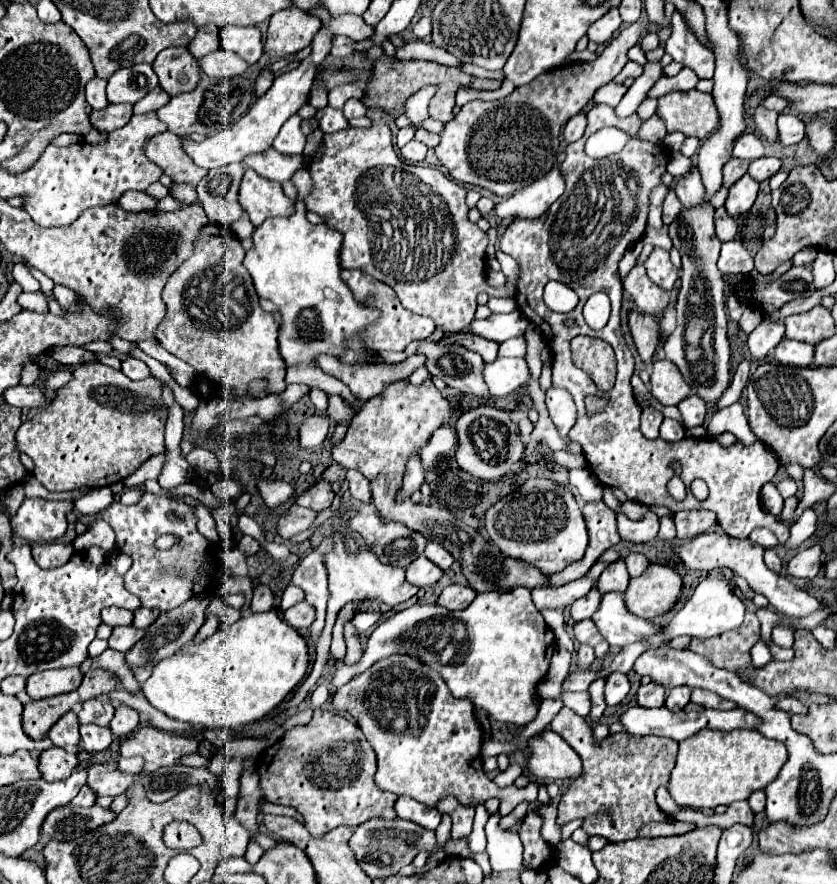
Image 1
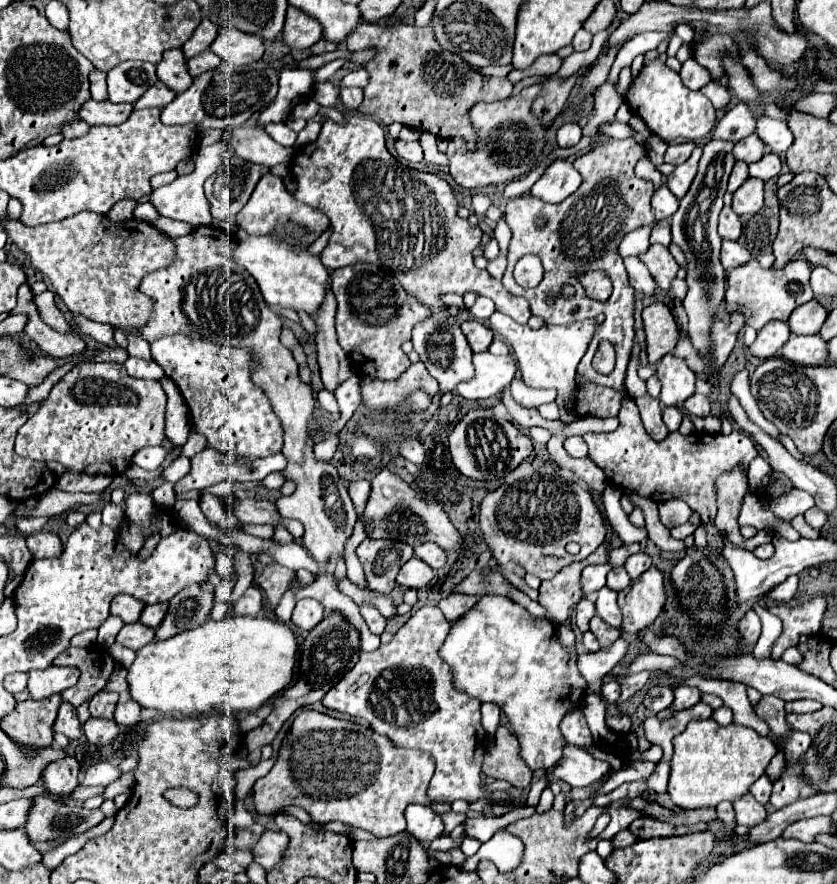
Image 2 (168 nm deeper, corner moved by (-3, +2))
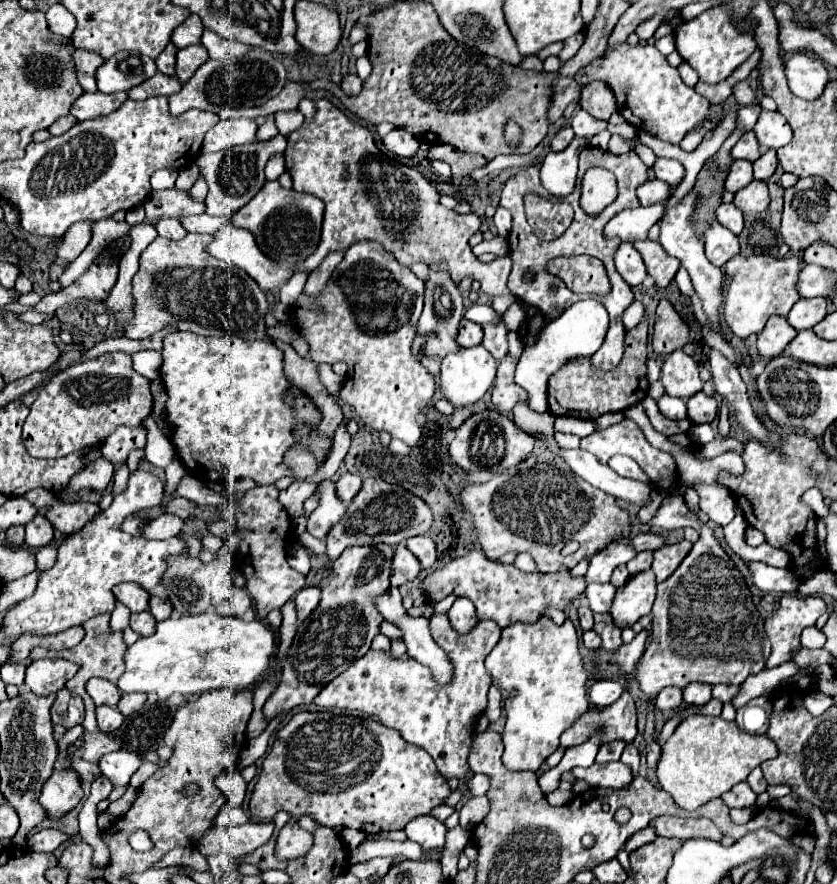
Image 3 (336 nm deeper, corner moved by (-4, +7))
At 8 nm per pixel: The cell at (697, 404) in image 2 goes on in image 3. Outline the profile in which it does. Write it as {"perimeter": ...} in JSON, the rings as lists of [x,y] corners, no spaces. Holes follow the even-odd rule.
{"perimeter":[[[698,392],[688,400],[688,418],[694,424],[712,422],[716,418],[716,414],[718,414],[718,406],[716,406],[716,400],[712,396]]]}

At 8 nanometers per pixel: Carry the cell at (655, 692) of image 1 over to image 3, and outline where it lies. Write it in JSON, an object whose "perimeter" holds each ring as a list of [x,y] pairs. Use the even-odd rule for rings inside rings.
{"perimeter":[[[664,688],[656,698],[656,708],[662,712],[676,712],[680,706],[682,706],[680,688]]]}

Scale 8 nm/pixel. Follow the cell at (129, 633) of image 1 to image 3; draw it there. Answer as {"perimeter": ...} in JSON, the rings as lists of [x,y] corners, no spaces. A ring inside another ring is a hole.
{"perimeter":[[[148,610],[136,612],[136,614],[130,616],[130,628],[134,632],[138,632],[140,636],[150,636],[156,630],[156,620],[152,618],[152,614]]]}

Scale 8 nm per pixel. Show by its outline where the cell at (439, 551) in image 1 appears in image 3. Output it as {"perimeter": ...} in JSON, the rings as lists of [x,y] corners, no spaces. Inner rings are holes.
{"perimeter":[[[412,536],[406,540],[406,548],[420,560],[422,568],[432,568],[436,564],[436,544],[430,536]]]}

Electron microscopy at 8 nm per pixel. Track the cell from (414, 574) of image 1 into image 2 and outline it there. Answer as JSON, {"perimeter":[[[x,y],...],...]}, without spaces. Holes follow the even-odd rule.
{"perimeter":[[[413,557],[411,561],[407,561],[401,567],[401,571],[397,575],[397,583],[403,587],[421,589],[421,587],[429,585],[433,577],[435,577],[435,571],[431,567],[427,567],[427,563],[423,563],[419,557]]]}

